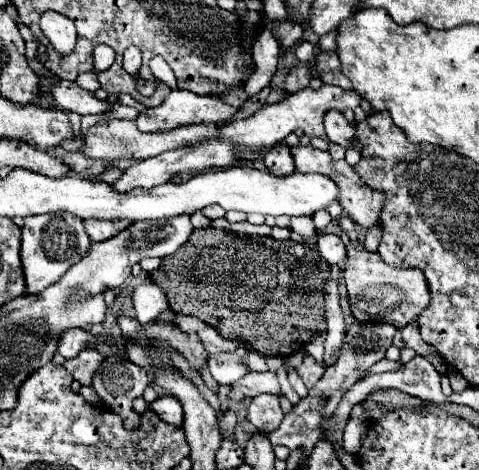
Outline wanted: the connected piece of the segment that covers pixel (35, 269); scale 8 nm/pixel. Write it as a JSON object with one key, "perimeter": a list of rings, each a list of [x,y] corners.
{"perimeter":[[[66,212],[28,216],[26,226],[22,228],[22,246],[20,246],[26,294],[32,296],[36,292],[42,292],[52,282],[56,282],[68,270],[68,266],[72,266],[88,252],[88,246],[90,246],[90,238],[80,218]]]}

